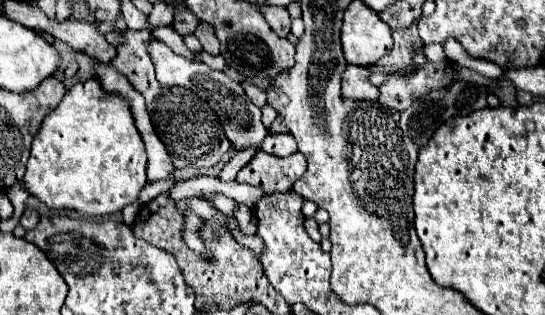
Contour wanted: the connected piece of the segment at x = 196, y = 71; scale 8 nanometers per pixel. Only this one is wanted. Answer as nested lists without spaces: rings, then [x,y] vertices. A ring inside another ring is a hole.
[[[151,36],[149,42],[147,42],[147,50],[149,50],[149,56],[151,56],[151,62],[155,66],[155,74],[157,74],[157,80],[163,84],[163,86],[181,86],[181,88],[189,88],[193,90],[195,94],[199,94],[201,98],[205,98],[209,102],[209,106],[217,112],[221,124],[223,124],[223,130],[227,134],[227,138],[231,140],[231,144],[237,148],[237,150],[243,150],[243,148],[249,148],[249,146],[261,146],[263,138],[267,136],[267,128],[263,126],[261,122],[261,110],[245,96],[245,90],[243,86],[233,80],[231,76],[227,76],[225,72],[217,72],[217,70],[211,70],[207,64],[203,62],[193,62],[193,60],[187,60],[179,54],[175,54],[165,42],[161,42],[159,38]]]

